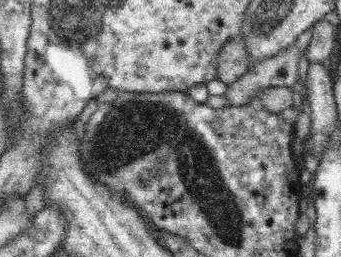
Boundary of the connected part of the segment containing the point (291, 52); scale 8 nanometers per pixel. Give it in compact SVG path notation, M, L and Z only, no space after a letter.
M312 27L308 28L304 33L295 40L291 46L286 47L280 54L274 57L267 57L262 61L254 64L254 67L246 71L236 82L228 85L223 96L228 97L231 106L246 105L256 94L262 94L268 87L293 87L298 80L298 64L300 64L300 56L304 46L308 46L313 35Z

